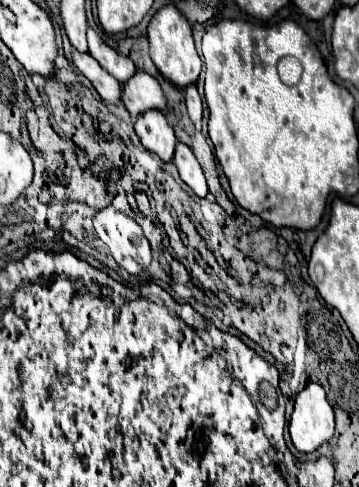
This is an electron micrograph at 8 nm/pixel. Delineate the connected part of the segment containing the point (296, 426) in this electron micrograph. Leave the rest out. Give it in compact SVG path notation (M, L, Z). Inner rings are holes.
M307 384L293 402L293 412L289 418L291 442L299 452L313 452L323 442L327 442L335 432L333 408L327 402L321 384Z

